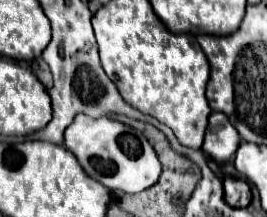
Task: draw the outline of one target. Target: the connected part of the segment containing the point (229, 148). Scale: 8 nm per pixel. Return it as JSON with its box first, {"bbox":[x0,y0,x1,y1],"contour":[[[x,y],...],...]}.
{"bbox":[202,112,240,164],"contour":[[[212,112],[208,118],[208,130],[202,150],[212,160],[222,164],[236,152],[238,144],[240,144],[240,136],[236,128],[230,124],[230,120],[226,120],[226,116],[220,112]]]}

